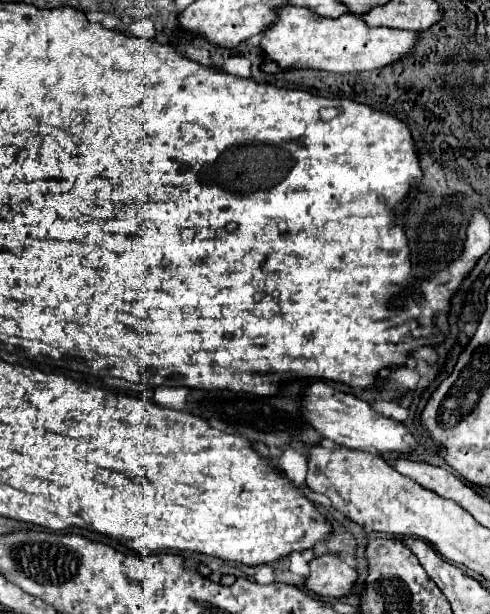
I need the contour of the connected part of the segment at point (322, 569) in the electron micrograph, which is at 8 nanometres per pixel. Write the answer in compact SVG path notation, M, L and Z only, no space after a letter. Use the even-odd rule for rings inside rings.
M326 553L314 557L310 563L310 575L306 579L306 589L320 597L342 597L346 595L358 577L358 573L342 563L336 555Z

